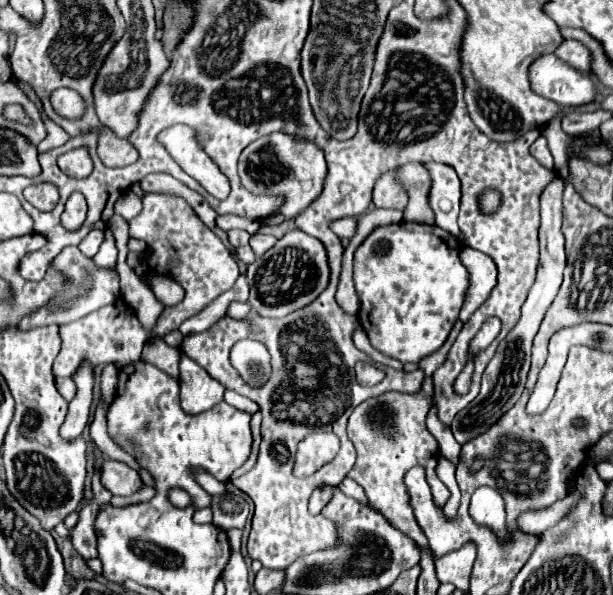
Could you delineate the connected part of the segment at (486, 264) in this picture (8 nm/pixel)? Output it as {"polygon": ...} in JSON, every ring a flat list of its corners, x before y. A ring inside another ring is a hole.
{"polygon":[[462,248,462,264,468,268,470,276,472,276,472,288,468,290,468,302,464,302,464,308,460,310,460,320,466,322,468,316,472,316,492,294,494,286,496,286,496,276,498,276,498,268,494,264,494,260,474,248]]}

